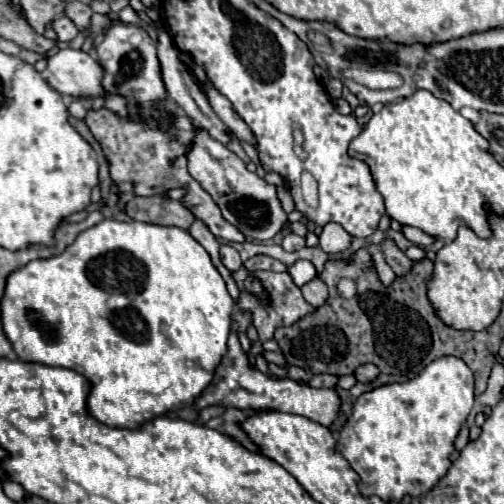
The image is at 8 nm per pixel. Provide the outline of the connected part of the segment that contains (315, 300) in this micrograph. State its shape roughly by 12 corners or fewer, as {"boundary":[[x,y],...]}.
{"boundary":[[322,279],[302,287],[302,295],[316,309],[328,299]]}

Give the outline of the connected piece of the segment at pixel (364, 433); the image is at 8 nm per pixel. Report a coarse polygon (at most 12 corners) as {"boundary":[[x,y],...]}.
{"boundary":[[454,355],[358,397],[338,451],[364,495],[446,475],[474,405]]}

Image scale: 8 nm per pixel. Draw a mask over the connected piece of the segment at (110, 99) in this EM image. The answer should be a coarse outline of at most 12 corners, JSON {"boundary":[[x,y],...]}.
{"boundary":[[106,95],[106,109],[118,117],[128,117],[126,99],[120,95]]}

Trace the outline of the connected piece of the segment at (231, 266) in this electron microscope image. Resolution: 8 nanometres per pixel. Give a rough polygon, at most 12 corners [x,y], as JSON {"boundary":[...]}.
{"boundary":[[220,247],[220,261],[228,271],[242,267],[238,251]]}

